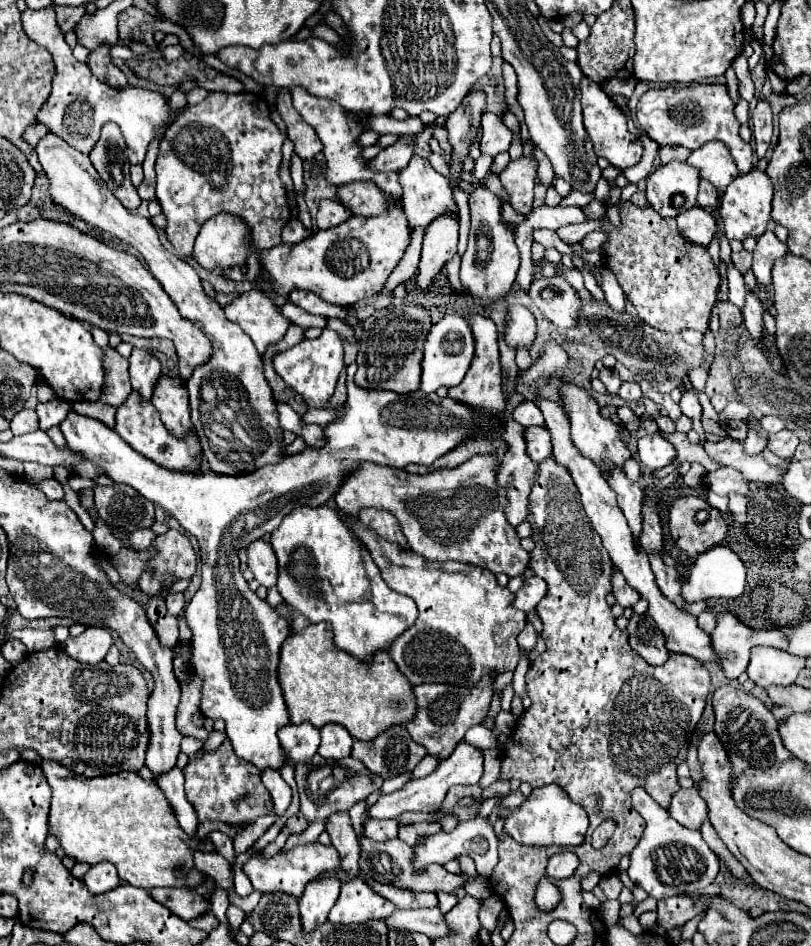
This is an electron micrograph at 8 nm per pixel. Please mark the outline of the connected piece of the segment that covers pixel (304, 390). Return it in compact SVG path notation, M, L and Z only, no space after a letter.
M325 328L319 338L303 340L301 344L285 350L283 354L277 354L273 366L275 366L275 372L285 380L285 384L305 398L309 408L323 408L329 396L335 392L337 376L345 366L343 346L339 336L331 328Z

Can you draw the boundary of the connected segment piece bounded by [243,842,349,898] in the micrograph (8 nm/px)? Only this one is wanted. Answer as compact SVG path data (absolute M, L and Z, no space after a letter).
M319 842L297 844L287 852L279 852L271 858L265 858L261 852L253 852L251 858L243 864L243 872L251 880L253 888L261 892L287 892L287 894L295 894L297 898L301 898L303 886L307 886L307 882L311 882L311 878L317 878L319 874L331 872L337 874L341 880L349 880L343 878L343 874L339 874L339 854L335 854L335 848L323 846Z

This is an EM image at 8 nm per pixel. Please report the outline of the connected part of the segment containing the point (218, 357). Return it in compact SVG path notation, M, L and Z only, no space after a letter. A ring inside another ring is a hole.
M45 134L37 142L35 152L39 156L39 164L43 166L45 176L49 178L51 198L91 226L109 232L125 244L133 246L145 258L151 274L161 282L163 290L171 296L179 312L187 320L195 322L195 326L199 326L203 334L207 334L207 338L211 338L211 362L199 366L185 382L191 400L191 422L199 436L203 456L209 468L215 474L231 476L249 474L251 470L257 470L261 466L277 464L283 458L285 448L281 438L283 430L279 428L275 416L275 400L271 388L263 376L263 360L255 350L251 338L247 338L247 334L239 326L229 322L223 308L203 292L199 274L185 260L163 248L151 220L127 212L123 206L119 206L119 202L115 202L115 196L111 194L111 190L107 190L107 186L103 186L103 180L99 178L97 170L91 166L85 154L79 154L55 134ZM213 424L227 428L235 440L219 440L219 434L213 432Z

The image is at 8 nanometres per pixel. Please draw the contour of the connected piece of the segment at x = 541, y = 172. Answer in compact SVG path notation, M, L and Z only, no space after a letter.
M535 148L535 150L533 150L533 156L535 156L535 158L537 158L537 162L539 162L537 178L539 178L545 186L551 186L551 184L553 184L553 178L555 178L555 172L553 172L553 166L551 166L549 158L547 158L539 148Z

